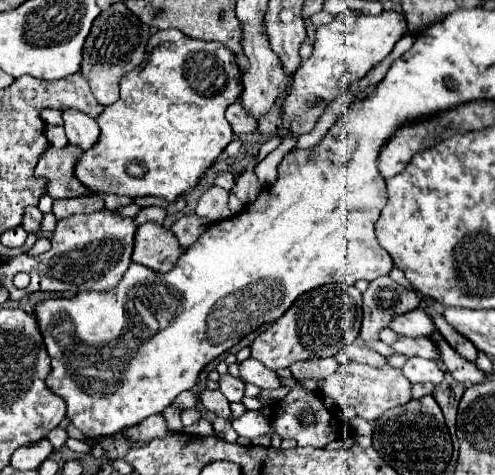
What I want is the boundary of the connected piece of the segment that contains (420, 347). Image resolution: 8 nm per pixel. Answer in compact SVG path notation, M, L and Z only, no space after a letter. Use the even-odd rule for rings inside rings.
M400 336L396 344L392 344L392 348L398 352L398 354L404 354L404 356L420 356L420 358L428 358L428 360L440 360L440 352L438 352L438 346L432 338L406 338L406 336Z

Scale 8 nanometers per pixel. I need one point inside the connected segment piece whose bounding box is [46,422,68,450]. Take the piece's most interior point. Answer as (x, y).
(58, 436)

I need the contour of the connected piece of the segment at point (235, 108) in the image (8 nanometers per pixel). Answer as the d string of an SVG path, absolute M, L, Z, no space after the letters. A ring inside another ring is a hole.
M238 102L238 104L232 104L232 106L228 108L226 118L228 118L234 134L252 134L252 132L258 130L256 118L252 118L252 114L246 112L240 102Z

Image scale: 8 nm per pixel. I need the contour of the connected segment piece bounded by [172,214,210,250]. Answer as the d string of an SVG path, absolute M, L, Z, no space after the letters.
M192 214L192 216L184 216L184 218L180 218L178 222L174 222L174 224L172 224L172 232L174 232L176 238L180 240L180 246L186 250L186 248L190 248L190 246L200 238L202 232L208 230L208 226L210 226L208 220L202 222L200 216Z

